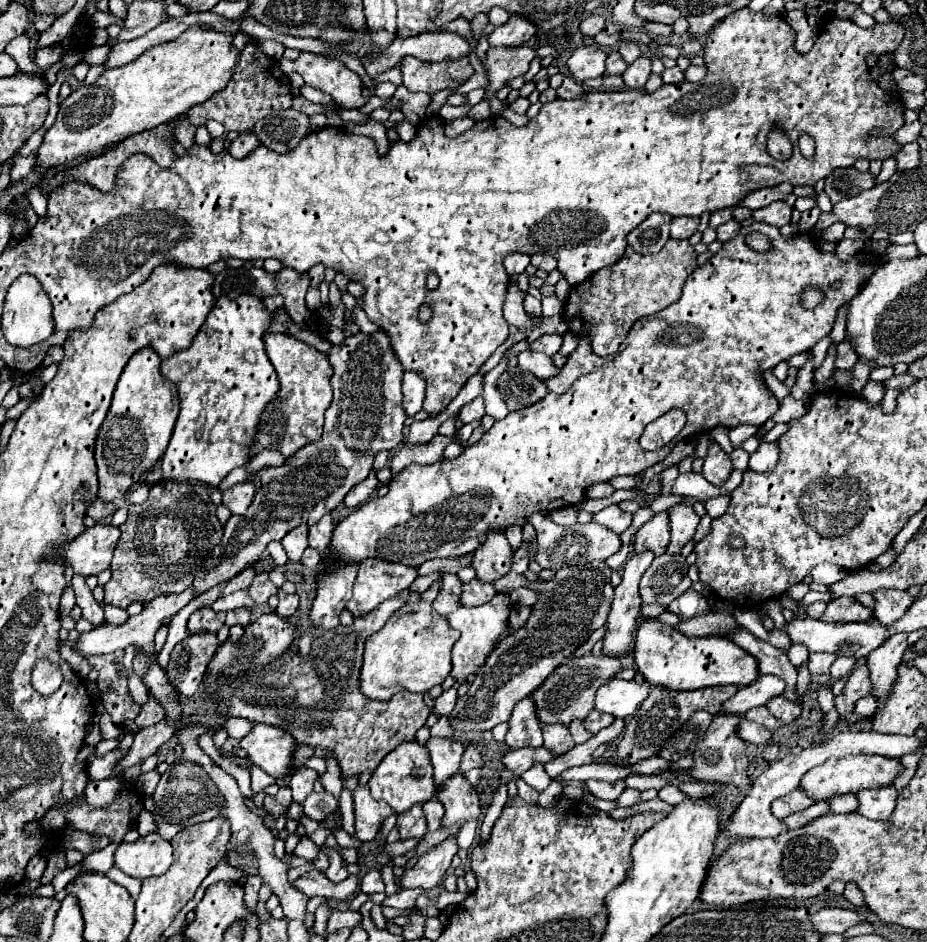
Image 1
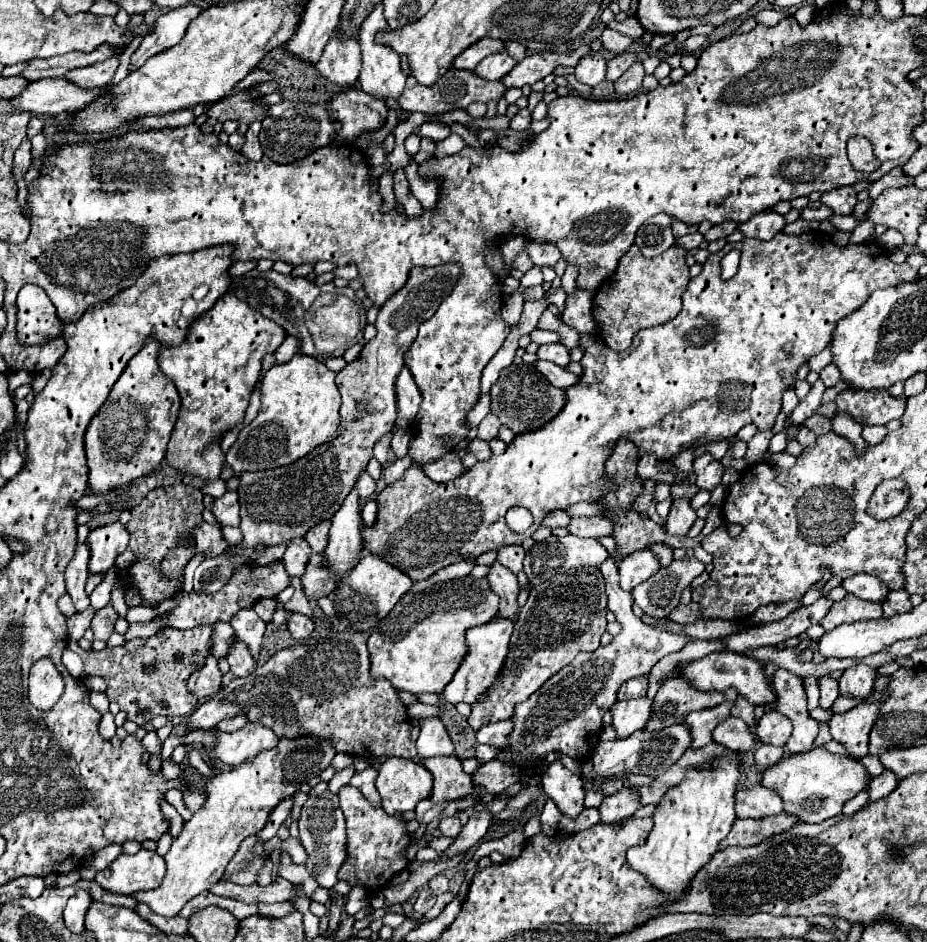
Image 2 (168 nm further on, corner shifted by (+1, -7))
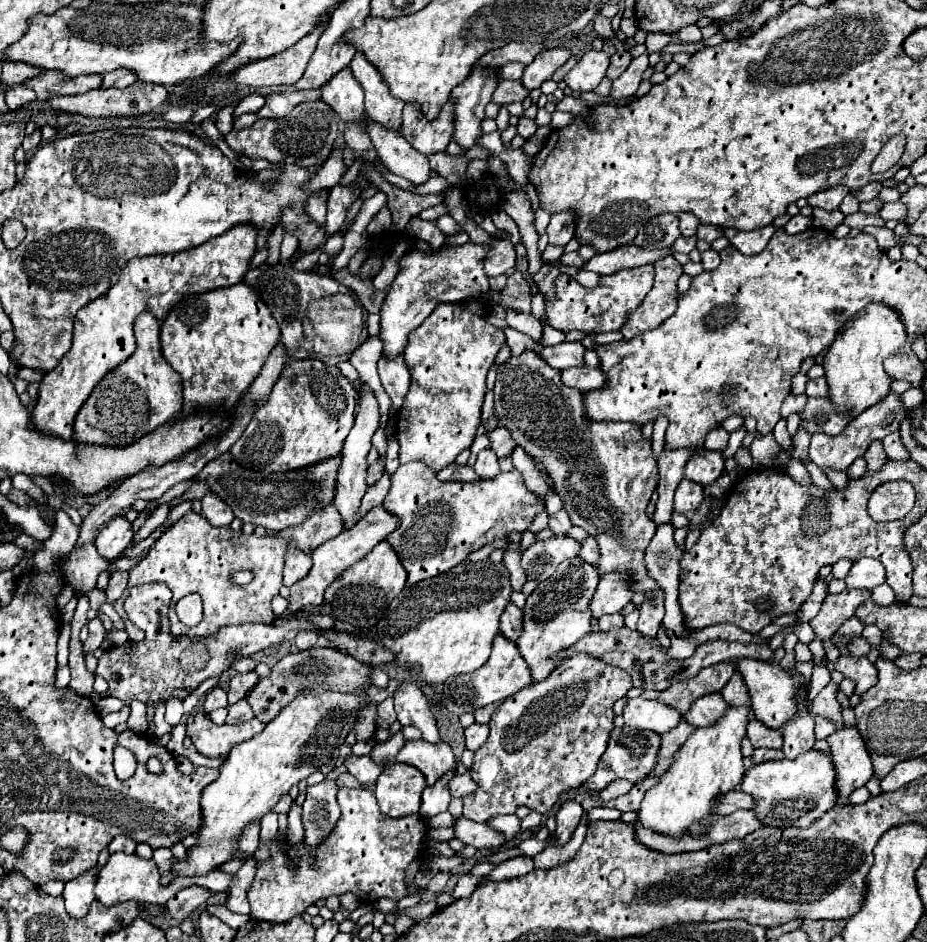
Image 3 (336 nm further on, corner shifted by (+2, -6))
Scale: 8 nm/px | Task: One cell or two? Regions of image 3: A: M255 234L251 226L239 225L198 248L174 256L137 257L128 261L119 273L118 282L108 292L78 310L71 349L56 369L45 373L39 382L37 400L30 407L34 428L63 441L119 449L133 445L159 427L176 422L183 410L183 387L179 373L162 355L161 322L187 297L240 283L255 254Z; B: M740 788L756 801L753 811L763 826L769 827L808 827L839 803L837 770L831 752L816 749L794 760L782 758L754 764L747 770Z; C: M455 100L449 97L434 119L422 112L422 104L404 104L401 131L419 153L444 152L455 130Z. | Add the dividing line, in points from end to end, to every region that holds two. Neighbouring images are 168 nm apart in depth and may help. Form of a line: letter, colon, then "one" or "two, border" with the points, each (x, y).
A: two, border (160, 322), (147, 311), (133, 322), (133, 352), (93, 388), (73, 420), (73, 439)
B: one
C: one

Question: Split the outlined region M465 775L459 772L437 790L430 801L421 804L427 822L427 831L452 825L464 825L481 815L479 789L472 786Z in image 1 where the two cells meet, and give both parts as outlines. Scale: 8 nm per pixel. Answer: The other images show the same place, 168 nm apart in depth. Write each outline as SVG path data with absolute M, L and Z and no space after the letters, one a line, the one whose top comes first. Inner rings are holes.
M459 772L437 790L438 801L444 806L441 827L448 829L452 825L464 825L467 821L478 819L481 815L479 789L472 786L465 775Z
M432 796L430 801L421 804L427 822L427 831L436 831L441 828L441 820L444 815L444 806L438 801L437 796Z

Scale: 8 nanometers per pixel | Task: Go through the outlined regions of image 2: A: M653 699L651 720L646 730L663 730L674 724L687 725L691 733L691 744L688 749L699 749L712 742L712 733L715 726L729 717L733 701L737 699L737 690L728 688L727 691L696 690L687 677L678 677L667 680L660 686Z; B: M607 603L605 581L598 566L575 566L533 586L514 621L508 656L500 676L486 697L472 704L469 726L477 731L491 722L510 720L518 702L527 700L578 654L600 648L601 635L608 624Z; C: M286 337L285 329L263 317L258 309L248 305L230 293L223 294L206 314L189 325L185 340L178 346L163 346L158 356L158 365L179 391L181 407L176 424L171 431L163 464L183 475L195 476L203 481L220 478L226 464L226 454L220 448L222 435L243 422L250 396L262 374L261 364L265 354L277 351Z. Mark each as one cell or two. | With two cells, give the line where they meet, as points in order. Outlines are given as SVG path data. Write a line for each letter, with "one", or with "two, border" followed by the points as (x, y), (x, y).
A: two, border (731, 703), (723, 701), (712, 707), (693, 710), (682, 720), (682, 723)
B: one
C: one

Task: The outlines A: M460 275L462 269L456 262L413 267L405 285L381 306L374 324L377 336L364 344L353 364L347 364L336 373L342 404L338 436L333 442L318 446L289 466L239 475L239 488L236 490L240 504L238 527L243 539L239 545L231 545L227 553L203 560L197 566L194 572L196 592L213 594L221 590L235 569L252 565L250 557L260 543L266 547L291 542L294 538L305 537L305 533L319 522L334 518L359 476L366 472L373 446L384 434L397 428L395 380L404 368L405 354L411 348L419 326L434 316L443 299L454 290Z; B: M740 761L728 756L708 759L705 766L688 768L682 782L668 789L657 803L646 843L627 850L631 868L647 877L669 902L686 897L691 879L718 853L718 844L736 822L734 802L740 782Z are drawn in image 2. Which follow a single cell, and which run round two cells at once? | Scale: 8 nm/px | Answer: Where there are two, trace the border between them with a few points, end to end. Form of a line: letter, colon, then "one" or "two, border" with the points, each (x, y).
A: one
B: one

